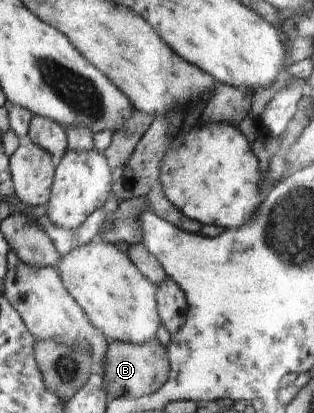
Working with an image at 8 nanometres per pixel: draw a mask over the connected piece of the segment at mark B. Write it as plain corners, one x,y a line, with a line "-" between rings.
156,337
145,344
134,344
125,340
111,341
106,351
106,359
103,362
92,361
92,371
101,375
106,391
121,397
141,397
156,392
167,381
169,370
170,363
166,347

